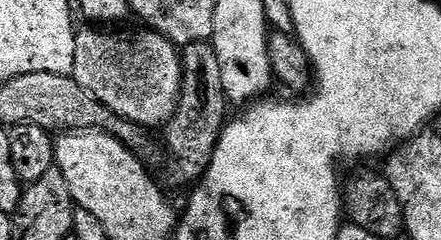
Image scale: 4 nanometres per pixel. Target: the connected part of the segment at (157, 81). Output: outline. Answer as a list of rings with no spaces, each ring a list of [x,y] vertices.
[[[90,25],[83,31],[81,28],[76,34],[73,76],[120,117],[143,129],[161,128],[169,123],[184,95],[184,55],[159,31],[141,30],[135,35],[113,35],[110,29],[95,29]]]

